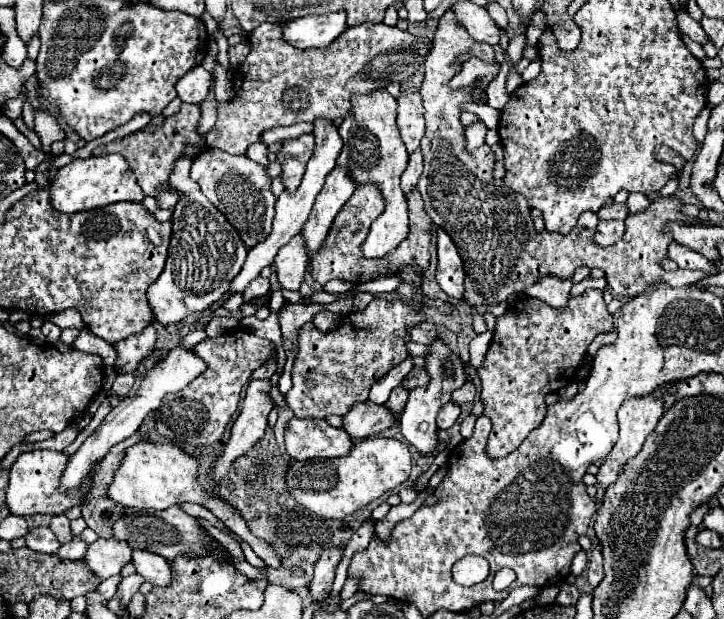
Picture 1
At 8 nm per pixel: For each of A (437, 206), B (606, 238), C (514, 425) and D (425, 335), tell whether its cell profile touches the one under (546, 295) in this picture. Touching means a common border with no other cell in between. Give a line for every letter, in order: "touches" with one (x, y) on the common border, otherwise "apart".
A: touches (543, 279)
B: apart
C: touches (546, 303)
D: apart

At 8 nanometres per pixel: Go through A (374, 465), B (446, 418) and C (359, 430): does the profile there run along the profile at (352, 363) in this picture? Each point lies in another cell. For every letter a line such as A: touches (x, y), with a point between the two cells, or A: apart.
A: apart
B: apart
C: touches (353, 404)

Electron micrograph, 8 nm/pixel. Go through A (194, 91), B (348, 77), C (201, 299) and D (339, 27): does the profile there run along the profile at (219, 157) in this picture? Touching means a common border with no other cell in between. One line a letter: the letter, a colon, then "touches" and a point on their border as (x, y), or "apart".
A: apart
B: touches (224, 150)
C: touches (210, 201)
D: apart

